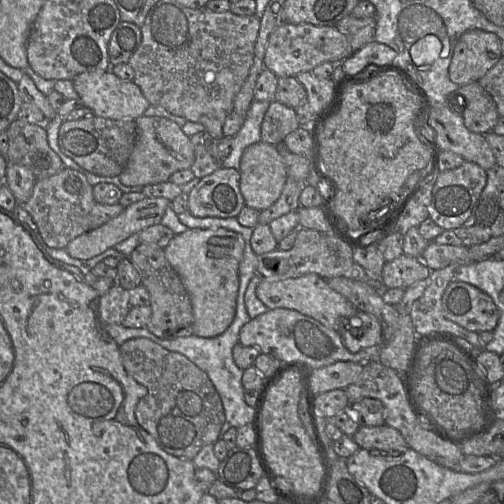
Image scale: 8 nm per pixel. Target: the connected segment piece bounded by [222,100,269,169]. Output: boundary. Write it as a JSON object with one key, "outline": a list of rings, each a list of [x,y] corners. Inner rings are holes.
{"outline":[[[254,100],[245,116],[244,123],[232,140],[230,153],[223,159],[222,166],[240,168],[244,150],[253,143],[261,141],[261,125],[269,102]]]}

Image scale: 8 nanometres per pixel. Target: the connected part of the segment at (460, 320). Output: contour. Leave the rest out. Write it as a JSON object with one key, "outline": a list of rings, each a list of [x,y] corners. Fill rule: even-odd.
{"outline":[[[451,281],[441,302],[445,318],[469,331],[493,331],[500,318],[492,298],[466,282]]]}

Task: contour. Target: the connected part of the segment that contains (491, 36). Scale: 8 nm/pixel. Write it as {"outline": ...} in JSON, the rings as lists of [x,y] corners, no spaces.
{"outline":[[[473,29],[457,40],[448,75],[459,86],[478,82],[502,57],[501,39],[494,33]]]}

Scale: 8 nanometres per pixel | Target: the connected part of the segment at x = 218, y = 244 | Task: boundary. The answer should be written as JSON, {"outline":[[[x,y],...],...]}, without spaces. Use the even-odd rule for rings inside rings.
{"outline":[[[189,228],[175,235],[164,248],[165,256],[178,274],[190,297],[193,312],[193,335],[216,337],[232,324],[239,290],[239,265],[245,247],[243,236],[219,228]]]}

